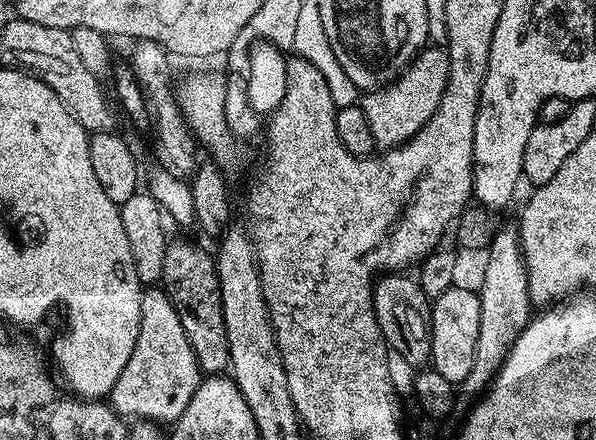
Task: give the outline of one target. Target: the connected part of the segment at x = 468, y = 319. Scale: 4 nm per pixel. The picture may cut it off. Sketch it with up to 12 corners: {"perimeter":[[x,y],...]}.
{"perimeter":[[478,291],[432,299],[430,358],[444,381],[476,371]]}

